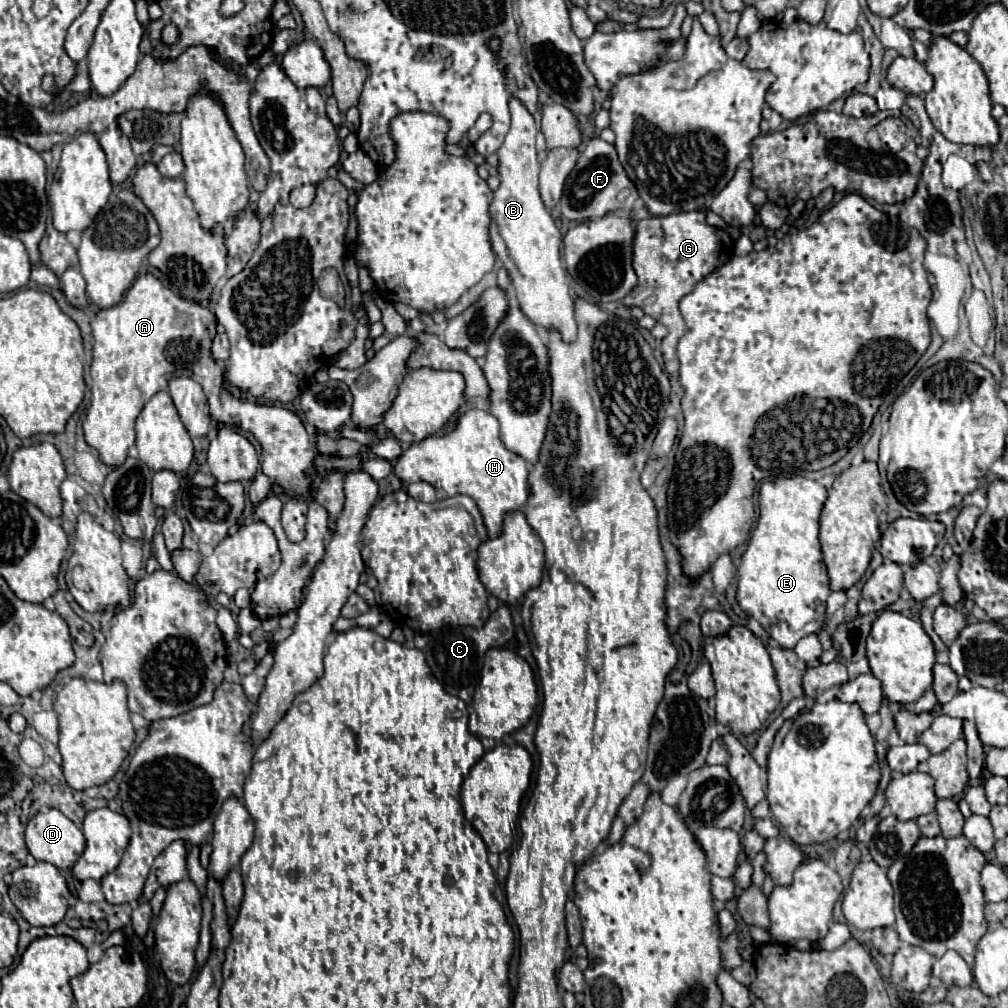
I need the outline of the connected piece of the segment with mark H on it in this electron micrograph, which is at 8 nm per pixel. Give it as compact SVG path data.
M469 409L457 421L451 433L423 439L411 445L395 463L395 475L405 483L425 481L445 495L469 495L475 499L489 538L496 538L503 531L505 515L521 511L529 499L529 467L525 459L513 455L499 439L499 423L481 409Z

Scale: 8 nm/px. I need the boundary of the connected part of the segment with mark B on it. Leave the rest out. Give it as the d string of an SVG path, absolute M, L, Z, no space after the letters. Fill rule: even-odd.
M511 99L509 107L511 129L497 151L501 185L491 203L493 251L513 279L521 311L543 329L557 329L565 341L573 341L577 337L577 323L573 315L573 297L569 295L561 263L561 233L539 195L539 161L535 151L537 127L521 101Z

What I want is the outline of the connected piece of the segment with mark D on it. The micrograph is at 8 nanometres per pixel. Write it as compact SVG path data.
M59 809L39 811L39 813L27 823L25 843L27 843L29 853L31 853L37 861L47 861L47 863L55 865L57 869L67 869L67 867L75 865L75 861L81 857L81 853L83 853L83 849L85 849L83 831L81 831L71 819L67 819Z

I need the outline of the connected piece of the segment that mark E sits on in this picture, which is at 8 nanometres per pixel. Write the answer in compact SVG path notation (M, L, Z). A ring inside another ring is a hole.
M777 477L759 489L759 521L737 569L737 601L783 647L793 649L797 639L821 631L829 577L819 545L819 515L827 489L805 477Z

